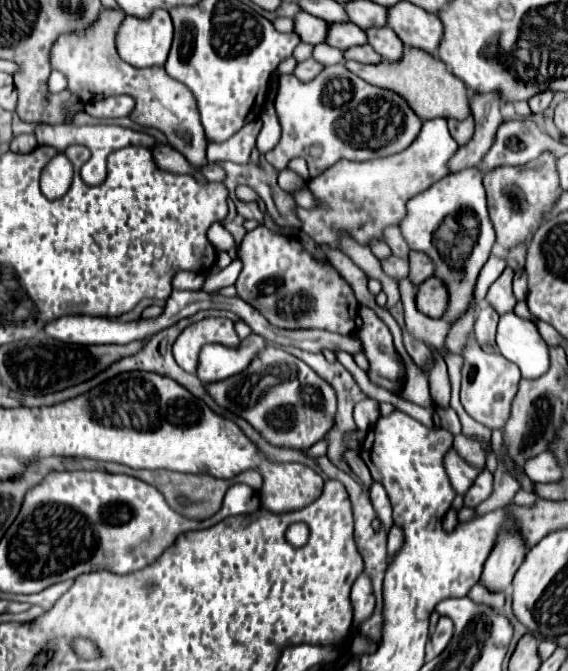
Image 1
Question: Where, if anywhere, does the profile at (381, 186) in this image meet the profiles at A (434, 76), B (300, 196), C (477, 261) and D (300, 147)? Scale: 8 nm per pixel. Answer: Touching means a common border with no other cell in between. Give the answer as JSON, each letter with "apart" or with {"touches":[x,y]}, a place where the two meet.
{"A":{"touches":[435,117]},"B":{"touches":[312,197]},"C":{"touches":[417,195]},"D":{"touches":[370,159]}}

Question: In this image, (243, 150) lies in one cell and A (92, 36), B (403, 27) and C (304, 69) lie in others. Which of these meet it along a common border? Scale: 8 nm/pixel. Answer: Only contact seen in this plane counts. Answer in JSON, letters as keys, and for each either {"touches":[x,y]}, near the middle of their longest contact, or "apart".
{"A":{"touches":[206,152]},"B":"apart","C":"apart"}

